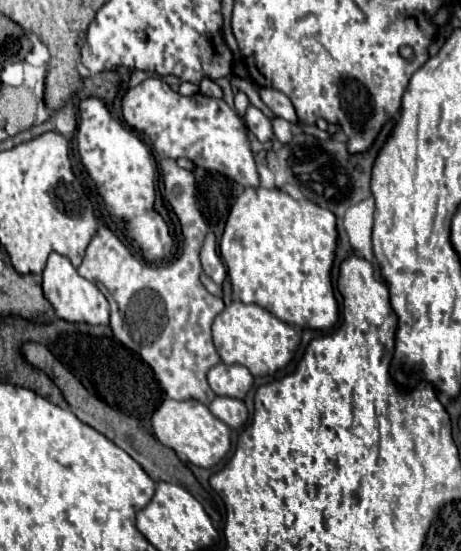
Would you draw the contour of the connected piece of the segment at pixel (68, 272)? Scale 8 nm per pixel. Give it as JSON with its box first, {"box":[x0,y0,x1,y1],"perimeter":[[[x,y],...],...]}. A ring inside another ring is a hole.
{"box":[43,253,109,325],"perimeter":[[[51,253],[47,267],[43,271],[43,293],[55,309],[55,315],[65,321],[83,321],[89,325],[107,325],[109,323],[109,303],[99,287],[83,279],[71,261],[59,253]]]}

